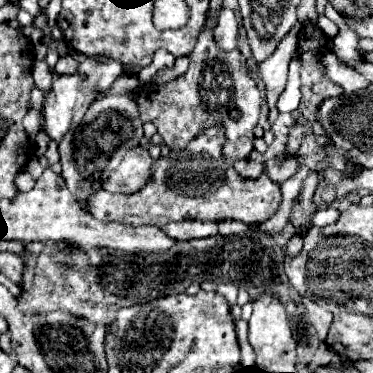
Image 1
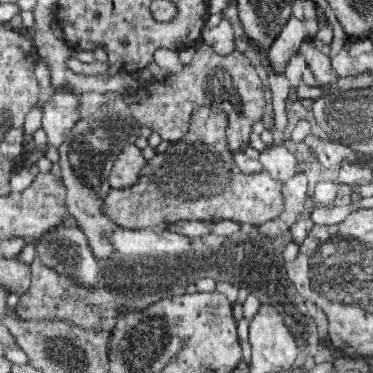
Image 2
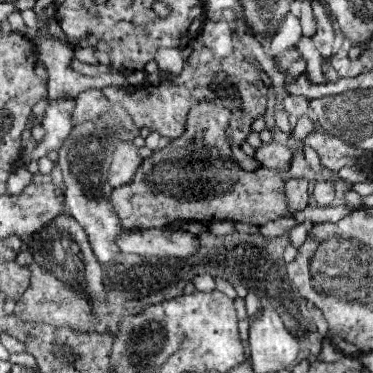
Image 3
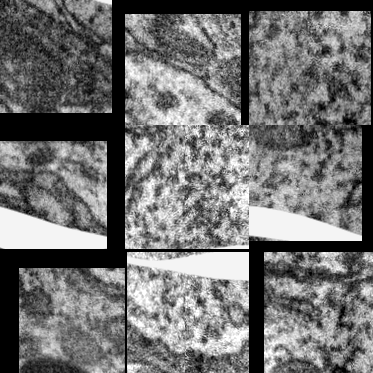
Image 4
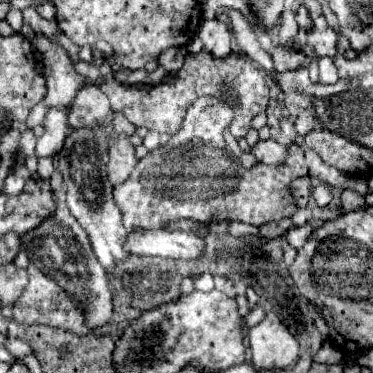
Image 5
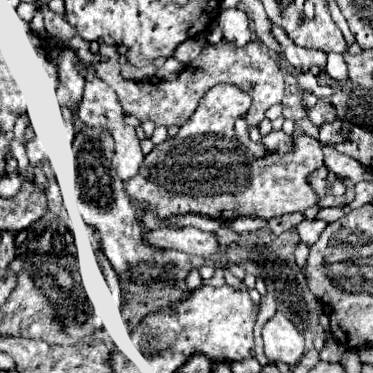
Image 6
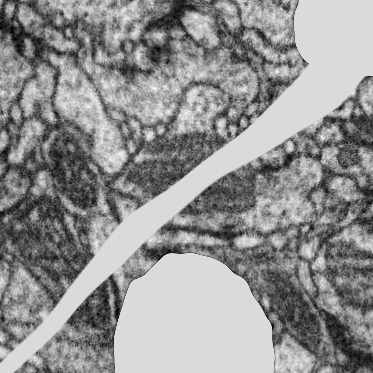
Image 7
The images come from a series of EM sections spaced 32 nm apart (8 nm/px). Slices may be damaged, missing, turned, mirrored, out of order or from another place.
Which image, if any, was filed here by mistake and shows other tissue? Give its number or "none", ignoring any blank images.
4

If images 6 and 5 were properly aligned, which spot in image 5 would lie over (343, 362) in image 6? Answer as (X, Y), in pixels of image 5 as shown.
(341, 363)

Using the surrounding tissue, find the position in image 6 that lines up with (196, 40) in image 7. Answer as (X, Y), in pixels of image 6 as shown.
(228, 39)

